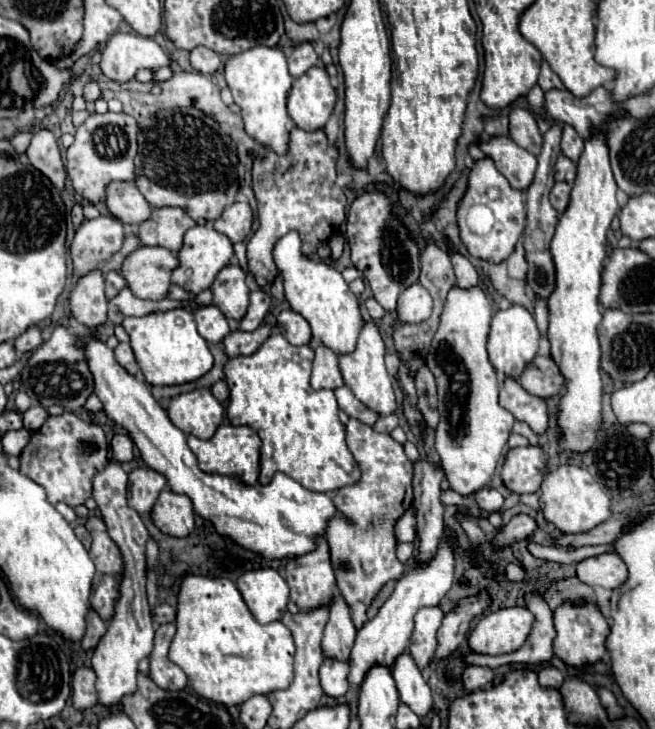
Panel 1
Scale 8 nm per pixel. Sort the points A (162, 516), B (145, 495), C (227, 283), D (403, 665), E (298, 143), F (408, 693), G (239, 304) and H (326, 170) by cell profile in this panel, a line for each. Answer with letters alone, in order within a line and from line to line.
A
B
C G
D F
E H

